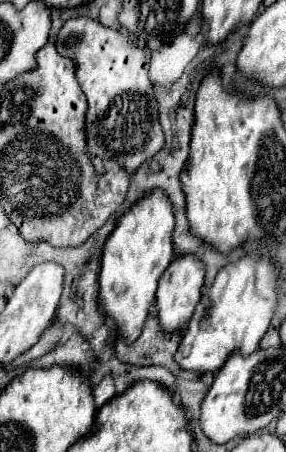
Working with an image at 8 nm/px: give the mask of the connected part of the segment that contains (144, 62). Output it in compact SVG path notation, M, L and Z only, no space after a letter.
M94 18L68 20L54 38L56 50L72 58L76 78L88 100L86 136L92 162L116 160L130 174L164 146L164 132L158 120L158 102L148 78L150 56L144 44L132 40L124 30L106 28Z

